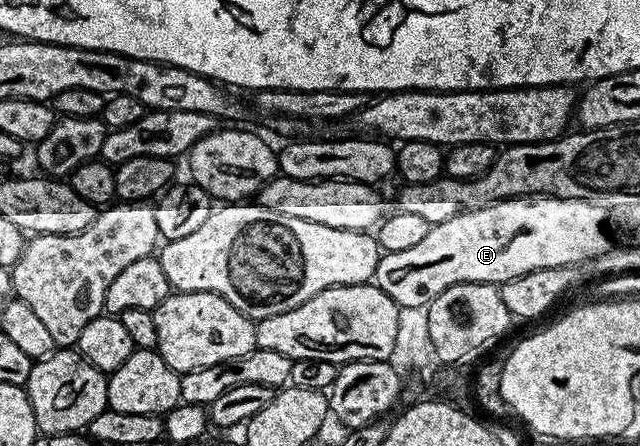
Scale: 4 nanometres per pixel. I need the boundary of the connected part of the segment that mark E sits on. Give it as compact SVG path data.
M523 196L505 198L500 202L490 202L475 210L452 216L444 224L431 226L428 236L404 252L383 253L373 276L373 281L400 308L419 306L425 308L444 288L461 282L488 282L501 284L511 282L516 276L536 272L544 268L561 266L582 266L587 260L605 254L612 243L606 239L606 230L602 221L607 211L594 202L585 202L579 198L552 198L549 196Z

